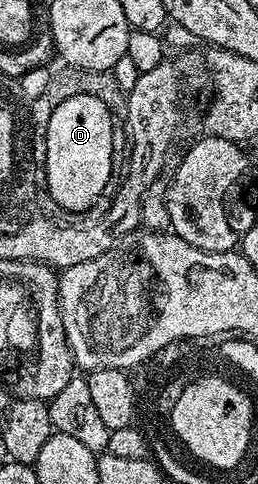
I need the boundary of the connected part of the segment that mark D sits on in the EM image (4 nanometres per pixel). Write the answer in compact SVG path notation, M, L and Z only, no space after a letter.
M75 95L52 111L44 142L47 149L46 190L58 209L82 213L98 201L115 172L112 159L112 127L115 117L100 99Z

